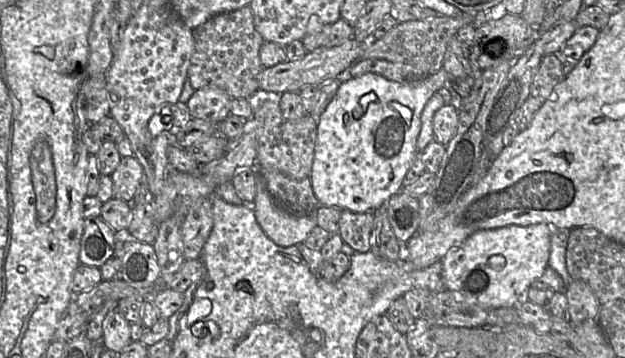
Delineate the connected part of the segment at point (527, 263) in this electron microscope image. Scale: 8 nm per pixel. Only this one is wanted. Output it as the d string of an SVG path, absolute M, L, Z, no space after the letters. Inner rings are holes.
M534 224L528 226L518 226L509 225L496 229L486 229L479 230L470 235L459 247L453 248L447 252L447 254L442 258L442 278L446 290L452 292L458 292L461 294L466 301L474 303L485 309L496 309L496 308L511 308L518 307L518 305L525 299L525 294L529 288L531 288L532 283L539 279L545 270L549 267L549 257L551 249L551 234L553 228L547 224Z

